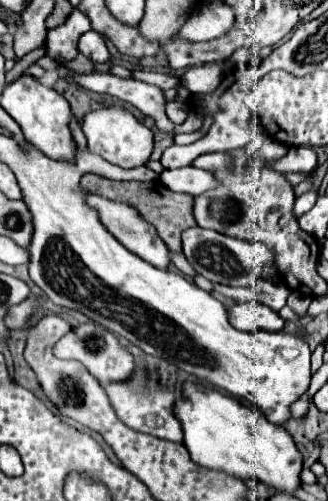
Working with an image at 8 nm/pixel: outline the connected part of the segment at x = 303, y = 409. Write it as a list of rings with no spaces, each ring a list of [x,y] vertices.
[[[309,387],[309,391],[297,401],[297,403],[293,403],[293,407],[291,407],[291,413],[293,413],[293,417],[303,417],[305,413],[307,413],[307,403],[309,403],[309,397],[311,397],[311,387]]]

